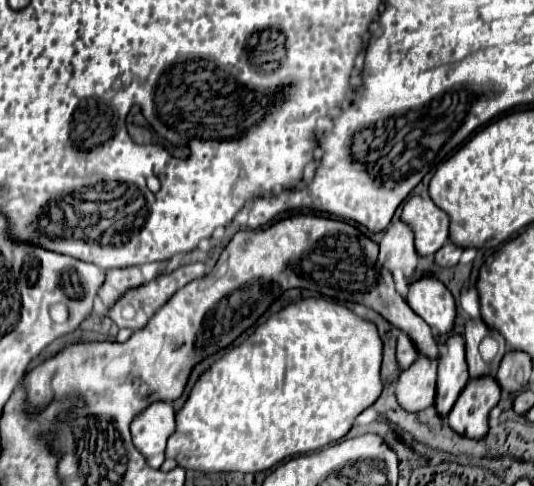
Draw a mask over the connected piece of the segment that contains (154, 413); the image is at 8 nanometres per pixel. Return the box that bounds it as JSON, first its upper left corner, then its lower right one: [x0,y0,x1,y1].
[132,402,174,468]

